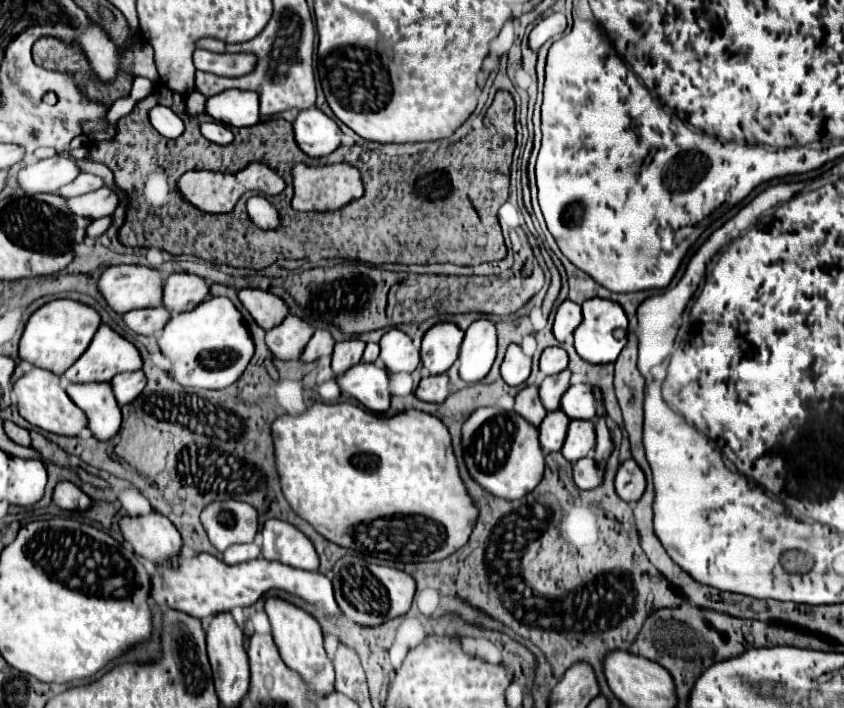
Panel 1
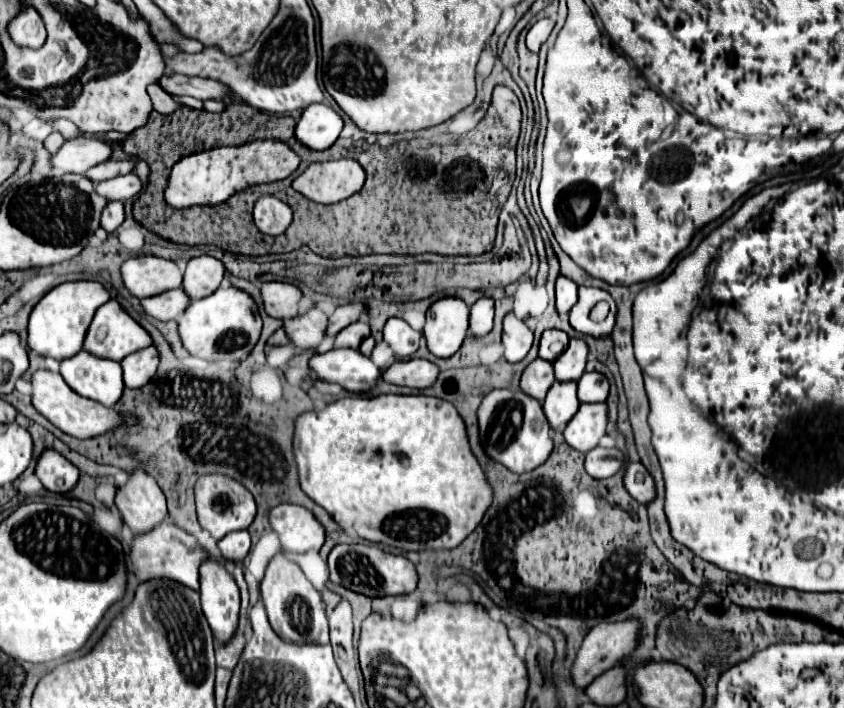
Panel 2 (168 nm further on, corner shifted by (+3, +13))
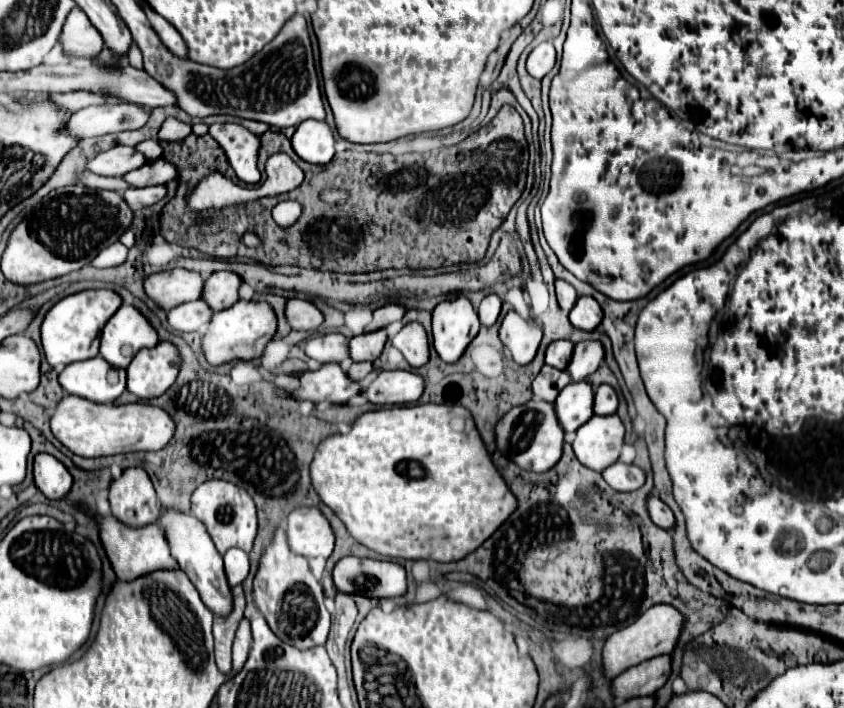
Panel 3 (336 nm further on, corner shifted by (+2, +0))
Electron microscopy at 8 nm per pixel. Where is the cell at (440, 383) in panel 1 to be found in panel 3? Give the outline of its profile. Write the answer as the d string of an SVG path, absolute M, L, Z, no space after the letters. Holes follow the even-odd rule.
M391 370L379 372L379 376L363 390L375 404L411 404L421 398L425 390L425 380L415 372L405 370Z

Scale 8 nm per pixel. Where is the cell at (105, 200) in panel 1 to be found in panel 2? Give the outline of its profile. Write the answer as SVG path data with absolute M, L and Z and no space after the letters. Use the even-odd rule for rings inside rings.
M128 173L128 175L120 175L116 179L108 179L102 181L96 187L96 193L104 195L110 201L126 201L136 197L142 191L142 181L136 173Z

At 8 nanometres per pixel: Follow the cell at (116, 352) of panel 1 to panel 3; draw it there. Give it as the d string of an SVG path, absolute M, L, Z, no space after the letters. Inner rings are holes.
M123 304L101 330L99 354L113 368L127 368L141 348L153 348L157 342L157 332L139 310Z

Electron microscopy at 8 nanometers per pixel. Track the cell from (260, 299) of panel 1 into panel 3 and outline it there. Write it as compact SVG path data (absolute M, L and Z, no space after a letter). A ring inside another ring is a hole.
M289 298L285 304L285 316L293 330L315 330L323 322L323 314L319 308L301 298Z

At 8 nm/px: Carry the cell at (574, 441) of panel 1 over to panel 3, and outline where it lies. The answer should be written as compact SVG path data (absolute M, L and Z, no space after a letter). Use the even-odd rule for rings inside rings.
M617 414L593 416L577 430L571 446L583 466L601 472L605 466L617 462L623 436L625 428Z

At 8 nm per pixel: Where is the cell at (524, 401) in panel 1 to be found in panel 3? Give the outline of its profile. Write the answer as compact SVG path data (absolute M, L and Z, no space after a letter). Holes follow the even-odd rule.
M543 366L537 378L533 380L533 398L541 398L545 402L555 402L557 394L571 382L565 370L557 370L551 366Z

